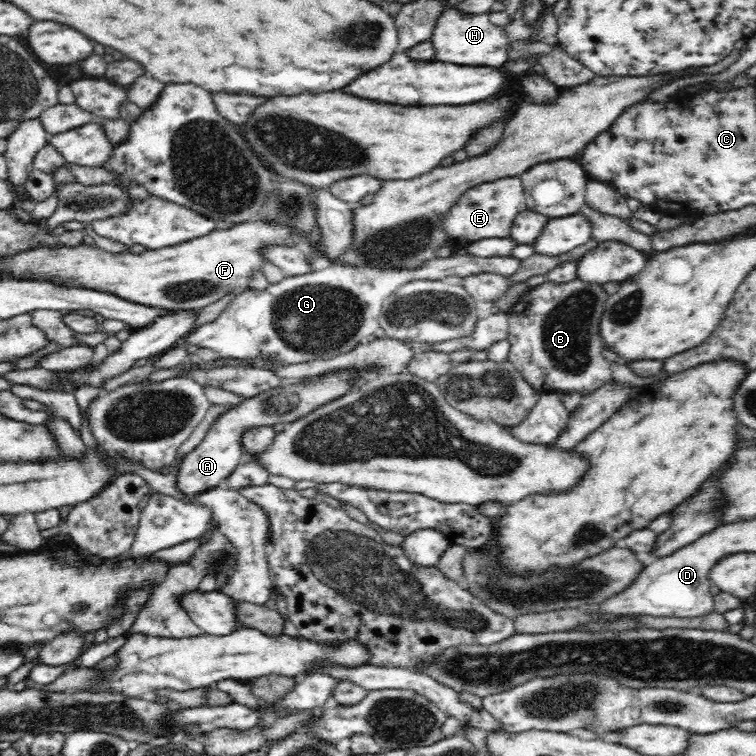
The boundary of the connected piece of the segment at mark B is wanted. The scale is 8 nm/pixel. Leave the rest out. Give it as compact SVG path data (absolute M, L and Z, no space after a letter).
M574 279L567 283L545 282L530 288L521 296L509 313L510 351L507 361L512 363L520 376L536 393L564 394L578 392L582 396L593 393L597 388L613 380L613 367L603 355L606 343L603 341L600 323L609 296L602 285L584 283Z

